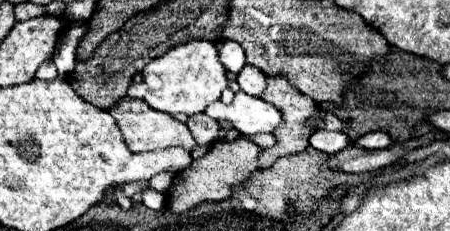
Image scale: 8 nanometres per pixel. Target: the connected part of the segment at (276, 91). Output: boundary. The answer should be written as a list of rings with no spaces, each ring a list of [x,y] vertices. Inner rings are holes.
[[[267,77],[267,89],[259,97],[265,99],[267,103],[273,103],[279,109],[279,113],[283,115],[283,127],[279,127],[279,131],[273,131],[275,145],[263,149],[257,159],[257,167],[267,169],[267,167],[273,167],[273,163],[277,159],[281,159],[285,155],[297,155],[309,147],[311,127],[307,127],[307,119],[311,119],[311,115],[315,115],[319,111],[319,105],[315,101],[311,101],[309,95],[299,93],[299,89],[293,87],[285,77]]]

